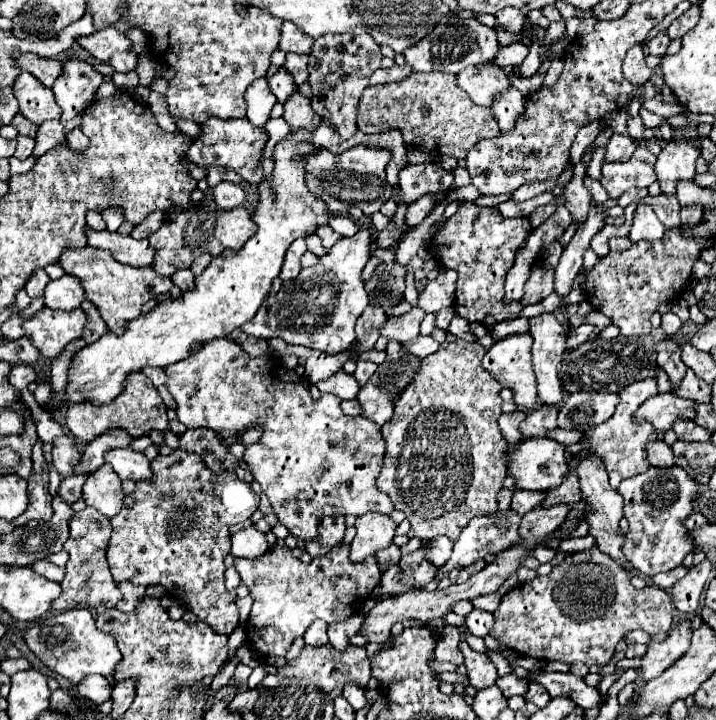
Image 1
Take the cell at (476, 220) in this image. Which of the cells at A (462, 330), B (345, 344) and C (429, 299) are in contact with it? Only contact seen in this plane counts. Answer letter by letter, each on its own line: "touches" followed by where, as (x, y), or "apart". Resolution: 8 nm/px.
A: touches (462, 318)
B: apart
C: touches (455, 282)

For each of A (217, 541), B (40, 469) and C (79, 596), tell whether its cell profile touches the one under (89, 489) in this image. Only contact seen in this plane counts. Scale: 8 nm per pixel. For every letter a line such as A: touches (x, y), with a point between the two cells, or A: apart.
A: touches (120, 508)
B: apart
C: touches (99, 511)

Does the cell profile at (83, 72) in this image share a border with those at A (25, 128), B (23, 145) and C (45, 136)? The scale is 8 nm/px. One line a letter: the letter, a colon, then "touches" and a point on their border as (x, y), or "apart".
A: apart
B: apart
C: touches (71, 118)

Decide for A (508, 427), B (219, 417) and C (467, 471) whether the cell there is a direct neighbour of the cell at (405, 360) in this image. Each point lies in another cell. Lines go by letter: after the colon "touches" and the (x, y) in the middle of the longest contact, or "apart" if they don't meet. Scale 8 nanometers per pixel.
A: apart
B: touches (369, 419)
C: touches (399, 392)

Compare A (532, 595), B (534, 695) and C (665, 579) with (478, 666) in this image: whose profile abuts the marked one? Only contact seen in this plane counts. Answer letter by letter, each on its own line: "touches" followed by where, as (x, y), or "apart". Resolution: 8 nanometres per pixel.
A: apart
B: apart
C: apart

